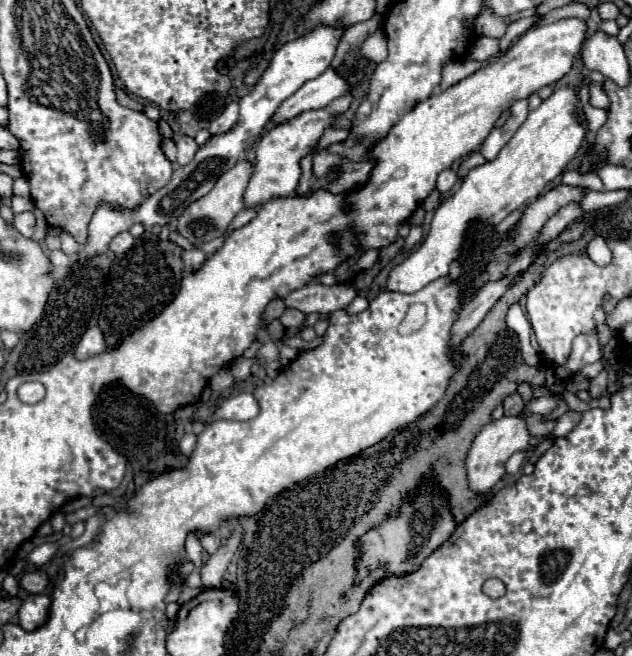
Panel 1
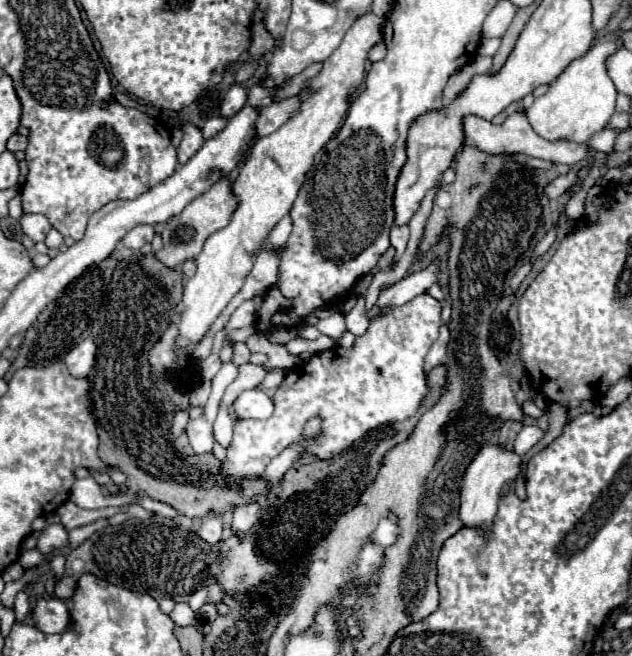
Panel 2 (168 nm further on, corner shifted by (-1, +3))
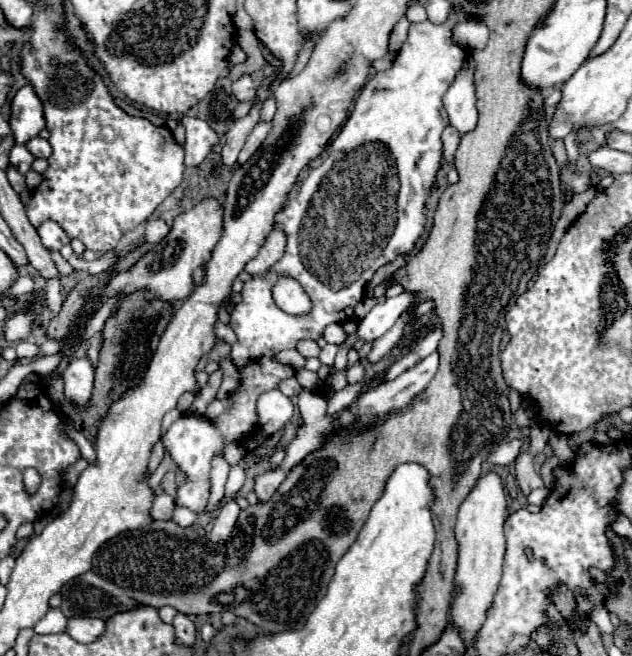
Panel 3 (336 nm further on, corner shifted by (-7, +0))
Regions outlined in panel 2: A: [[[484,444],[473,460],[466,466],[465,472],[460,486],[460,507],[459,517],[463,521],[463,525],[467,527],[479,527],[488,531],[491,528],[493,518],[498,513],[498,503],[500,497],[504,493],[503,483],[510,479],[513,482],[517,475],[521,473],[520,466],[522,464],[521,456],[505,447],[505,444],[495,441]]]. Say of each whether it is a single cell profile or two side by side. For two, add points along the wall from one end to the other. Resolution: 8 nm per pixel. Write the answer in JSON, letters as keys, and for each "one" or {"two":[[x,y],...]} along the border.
{"A":"one"}

